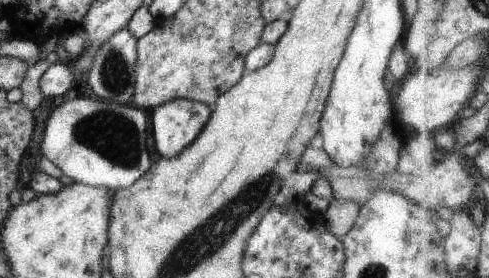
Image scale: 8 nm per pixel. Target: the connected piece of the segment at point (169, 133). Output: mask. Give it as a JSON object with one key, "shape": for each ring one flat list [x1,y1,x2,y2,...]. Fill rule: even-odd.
{"shape":[[172,99,150,112,152,140,160,157,177,155,198,136,207,123,211,108,188,99]]}

